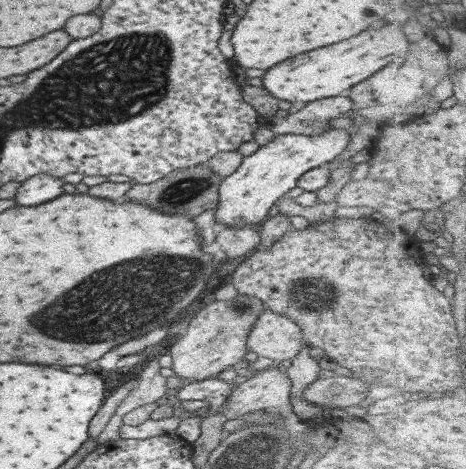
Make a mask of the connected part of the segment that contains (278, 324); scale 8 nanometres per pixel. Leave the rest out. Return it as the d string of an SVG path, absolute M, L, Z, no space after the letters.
M265 310L253 322L245 347L257 356L270 358L275 363L287 363L301 350L303 338L299 325L289 319Z

